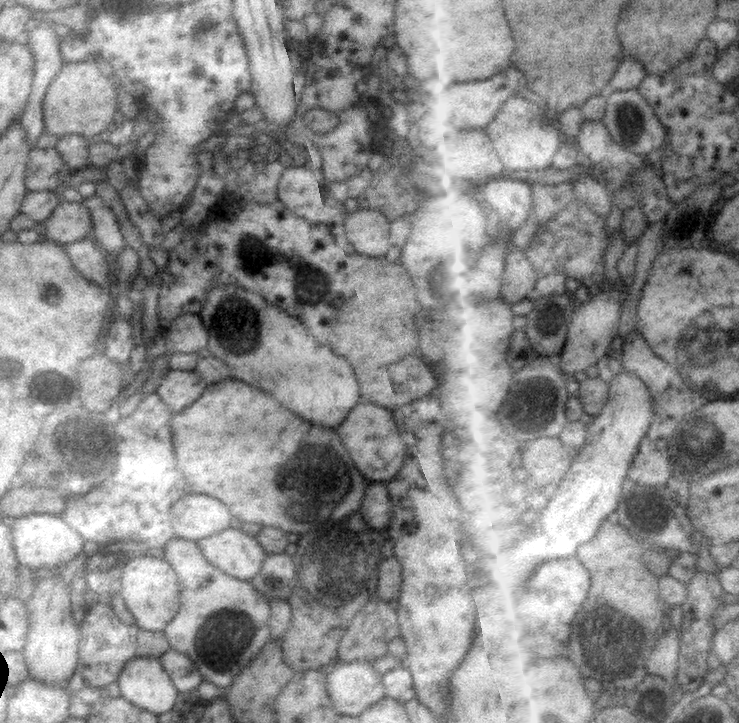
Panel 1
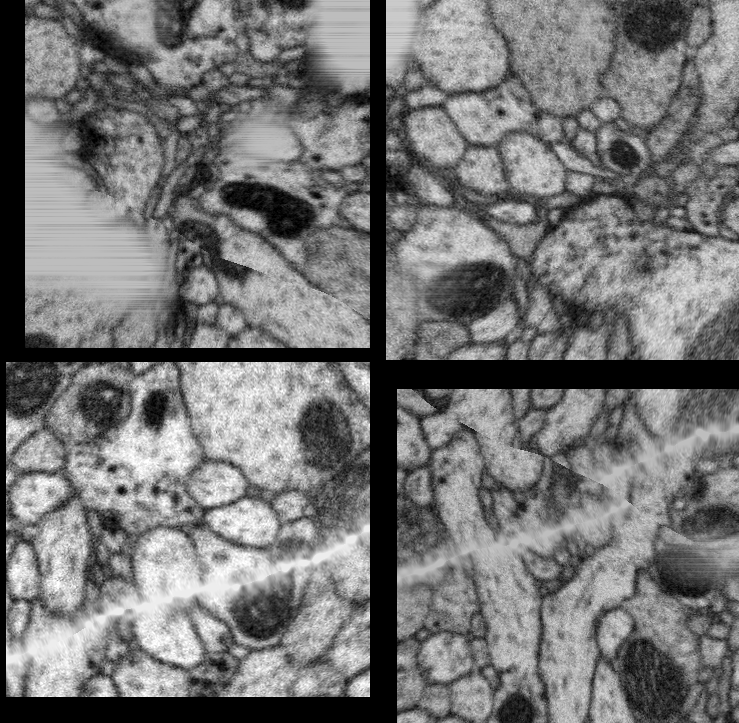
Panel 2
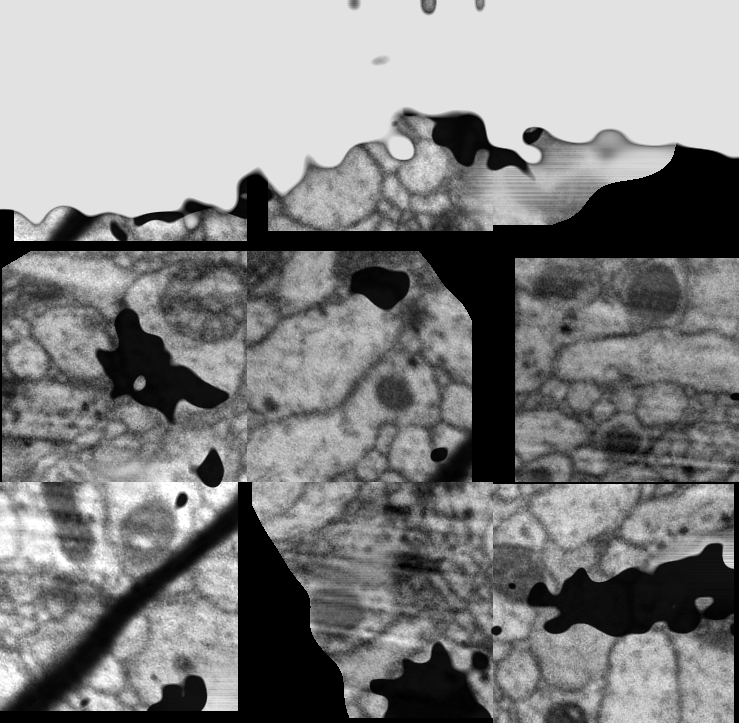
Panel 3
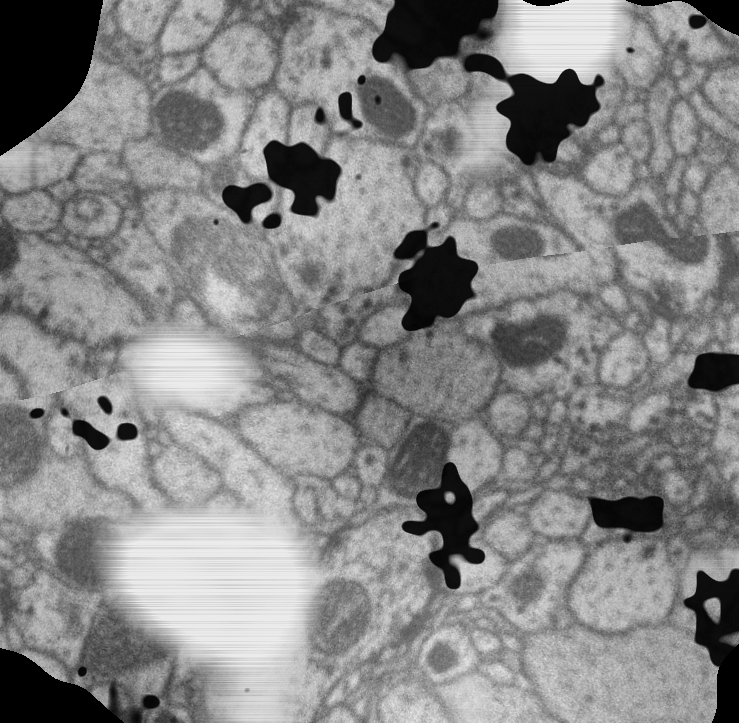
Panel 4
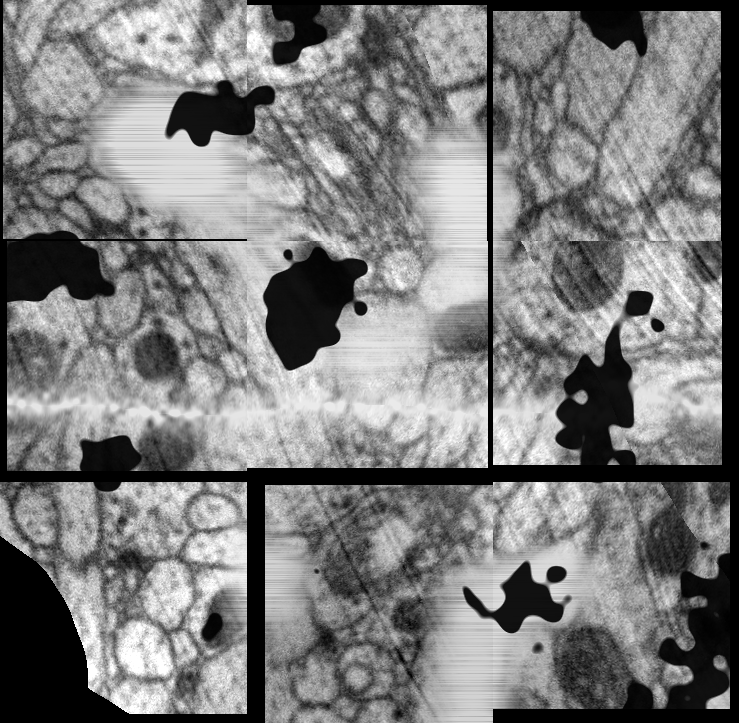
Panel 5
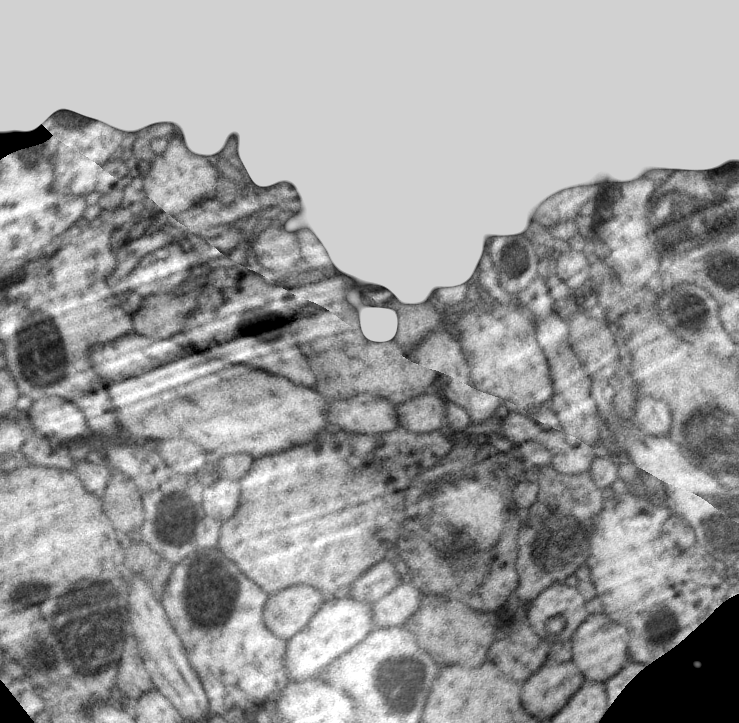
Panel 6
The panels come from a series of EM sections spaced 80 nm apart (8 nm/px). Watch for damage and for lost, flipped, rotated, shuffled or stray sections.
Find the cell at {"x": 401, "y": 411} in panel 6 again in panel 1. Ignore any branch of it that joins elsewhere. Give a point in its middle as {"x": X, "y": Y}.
{"x": 409, "y": 380}

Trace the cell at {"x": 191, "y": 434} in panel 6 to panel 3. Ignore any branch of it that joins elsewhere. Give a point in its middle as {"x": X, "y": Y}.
{"x": 151, "y": 483}

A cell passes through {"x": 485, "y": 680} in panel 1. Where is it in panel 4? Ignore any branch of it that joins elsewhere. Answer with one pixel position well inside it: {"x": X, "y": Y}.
{"x": 58, "y": 379}

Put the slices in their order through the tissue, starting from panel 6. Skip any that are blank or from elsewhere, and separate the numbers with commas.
6, 5, 4, 2, 3, 1

